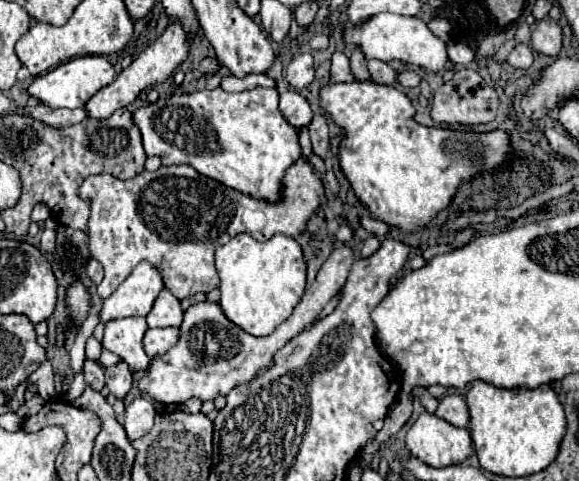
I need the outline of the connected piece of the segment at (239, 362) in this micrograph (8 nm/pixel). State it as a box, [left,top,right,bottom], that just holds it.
[139,245,357,405]

